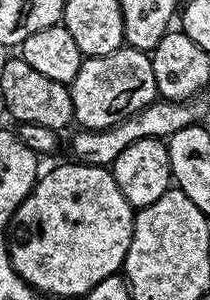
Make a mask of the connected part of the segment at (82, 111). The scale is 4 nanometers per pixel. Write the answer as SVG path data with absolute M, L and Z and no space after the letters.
M121 47L110 55L85 57L72 84L74 121L80 129L109 129L157 100L151 56L142 49Z

